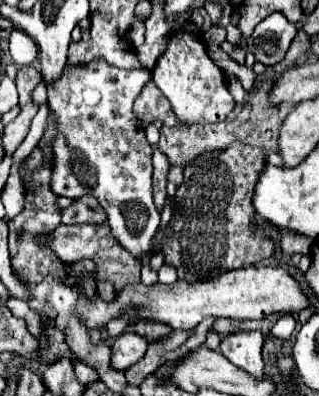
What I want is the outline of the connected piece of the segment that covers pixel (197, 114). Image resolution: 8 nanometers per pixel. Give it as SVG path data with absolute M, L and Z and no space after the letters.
M193 30L173 32L165 52L155 65L155 84L171 102L171 108L183 124L213 124L225 120L235 106L227 92L223 70L209 58L207 44Z

